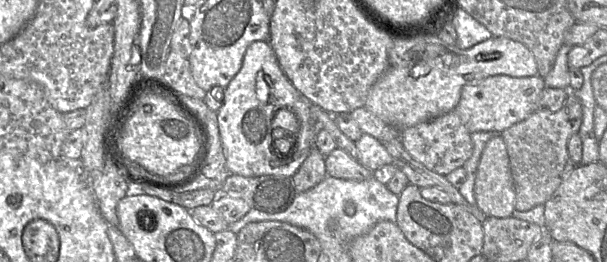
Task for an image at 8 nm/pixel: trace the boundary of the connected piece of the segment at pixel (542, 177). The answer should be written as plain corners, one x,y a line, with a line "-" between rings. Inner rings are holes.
571,88
560,110
536,110
501,133
506,144
514,183
515,210
527,211
537,205
544,205
570,174
575,165
569,157
567,143
574,133
578,133
581,121
581,104
575,96
575,90

